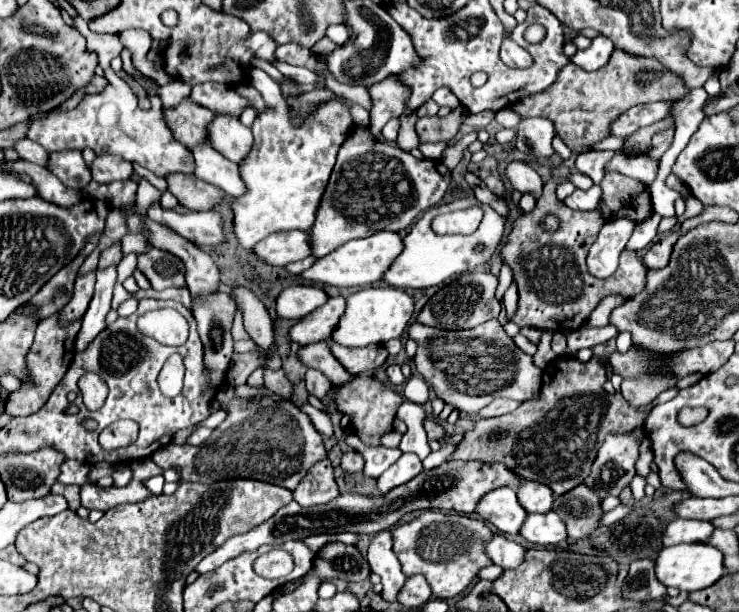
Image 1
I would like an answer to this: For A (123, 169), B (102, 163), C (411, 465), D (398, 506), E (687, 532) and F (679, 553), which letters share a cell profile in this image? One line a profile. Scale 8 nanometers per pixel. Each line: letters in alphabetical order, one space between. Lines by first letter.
A B
C
D
E
F

